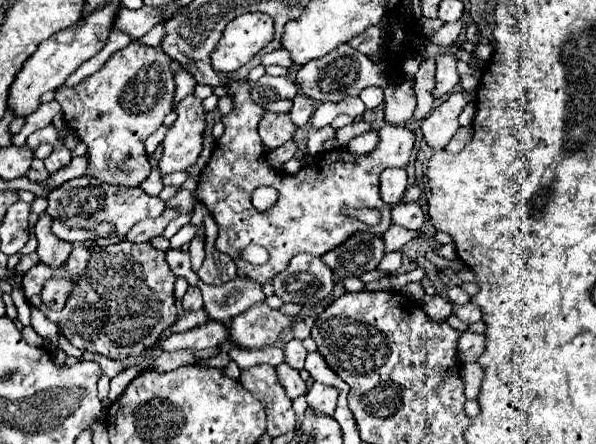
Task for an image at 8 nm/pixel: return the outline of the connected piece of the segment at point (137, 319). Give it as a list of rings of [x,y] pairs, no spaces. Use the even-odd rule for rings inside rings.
[[[117,243],[109,247],[73,245],[65,265],[51,269],[37,263],[25,277],[23,289],[27,299],[39,307],[47,319],[59,325],[63,335],[81,351],[101,353],[109,359],[139,357],[151,349],[161,333],[177,319],[173,285],[177,277],[165,261],[165,253],[151,247],[151,243]],[[51,277],[73,279],[75,287],[67,295],[61,311],[49,311],[41,303],[43,283]]]

